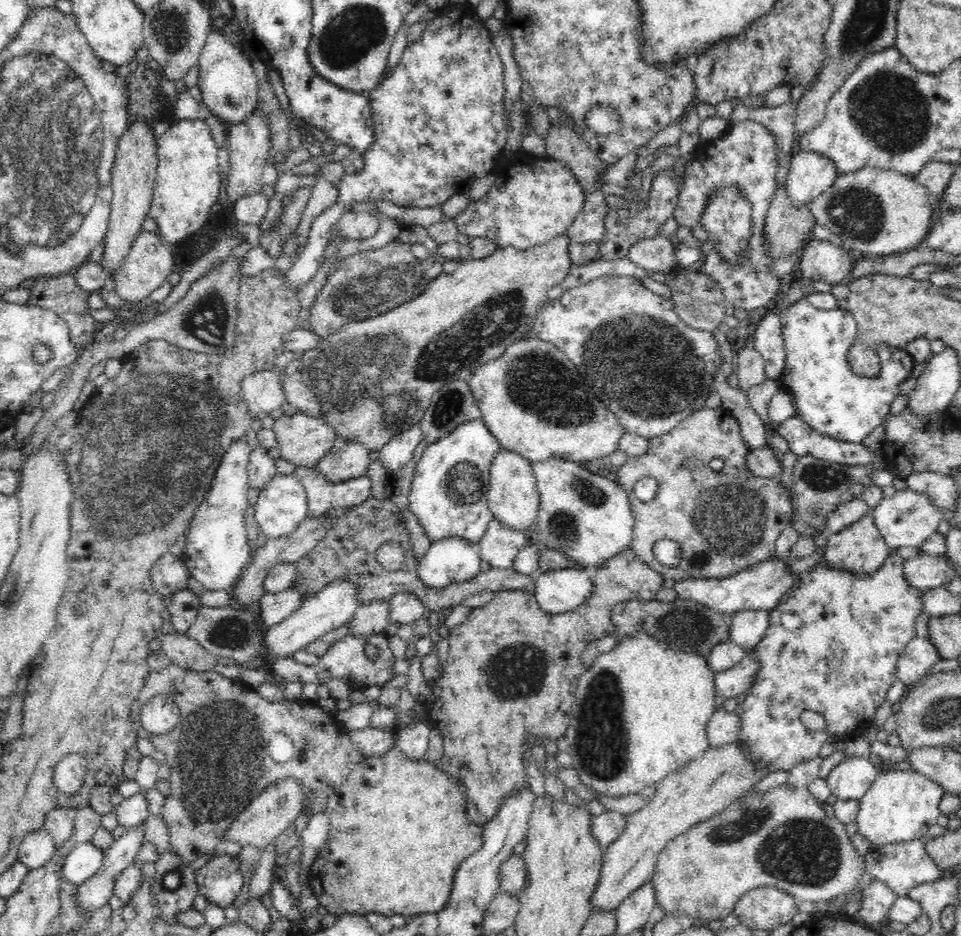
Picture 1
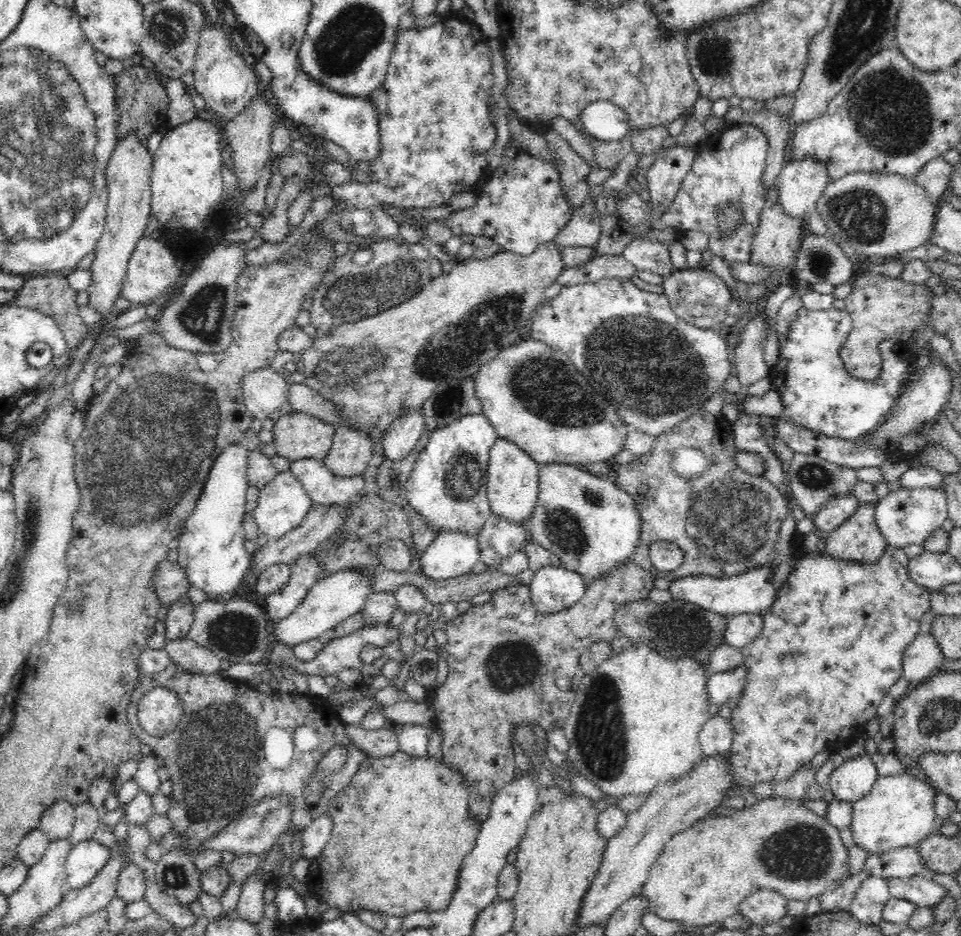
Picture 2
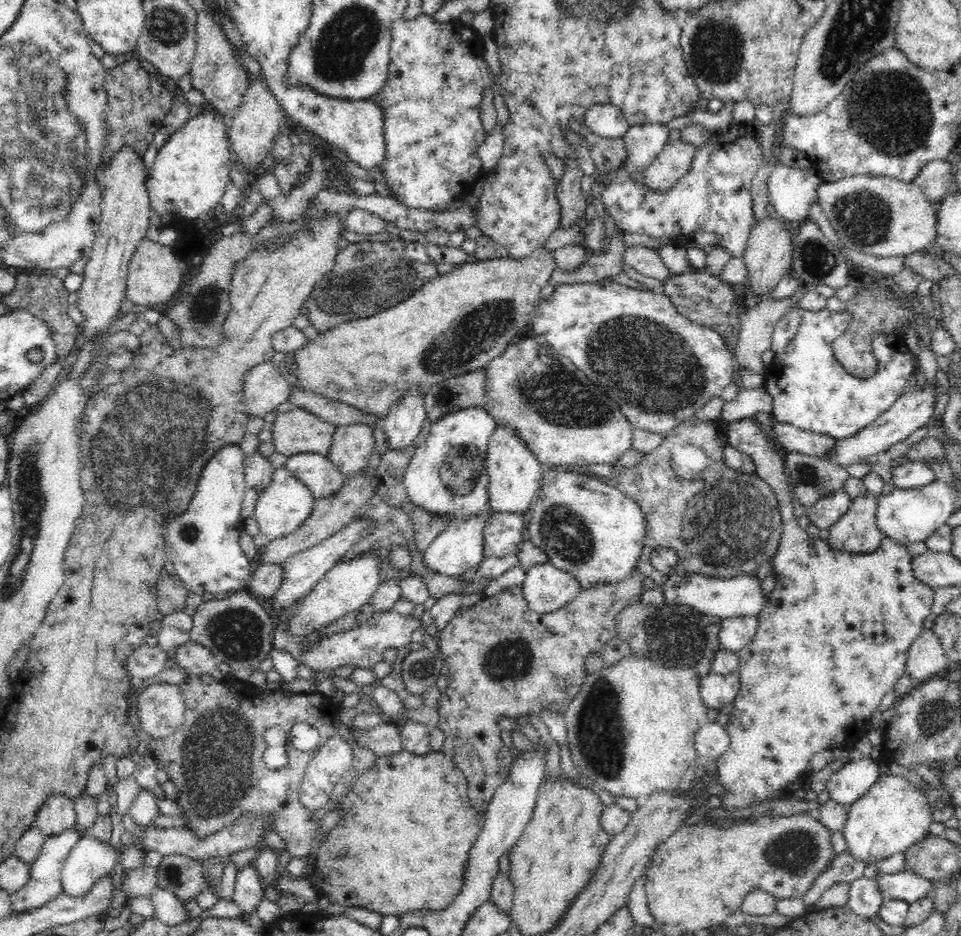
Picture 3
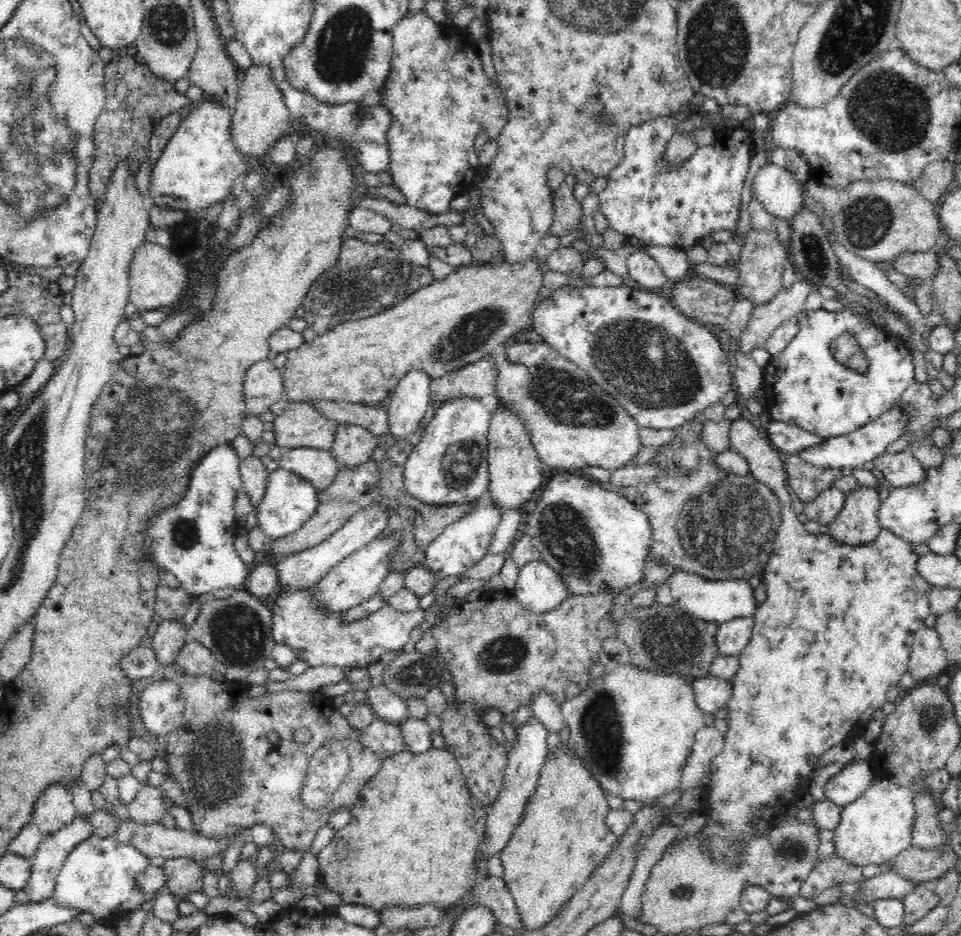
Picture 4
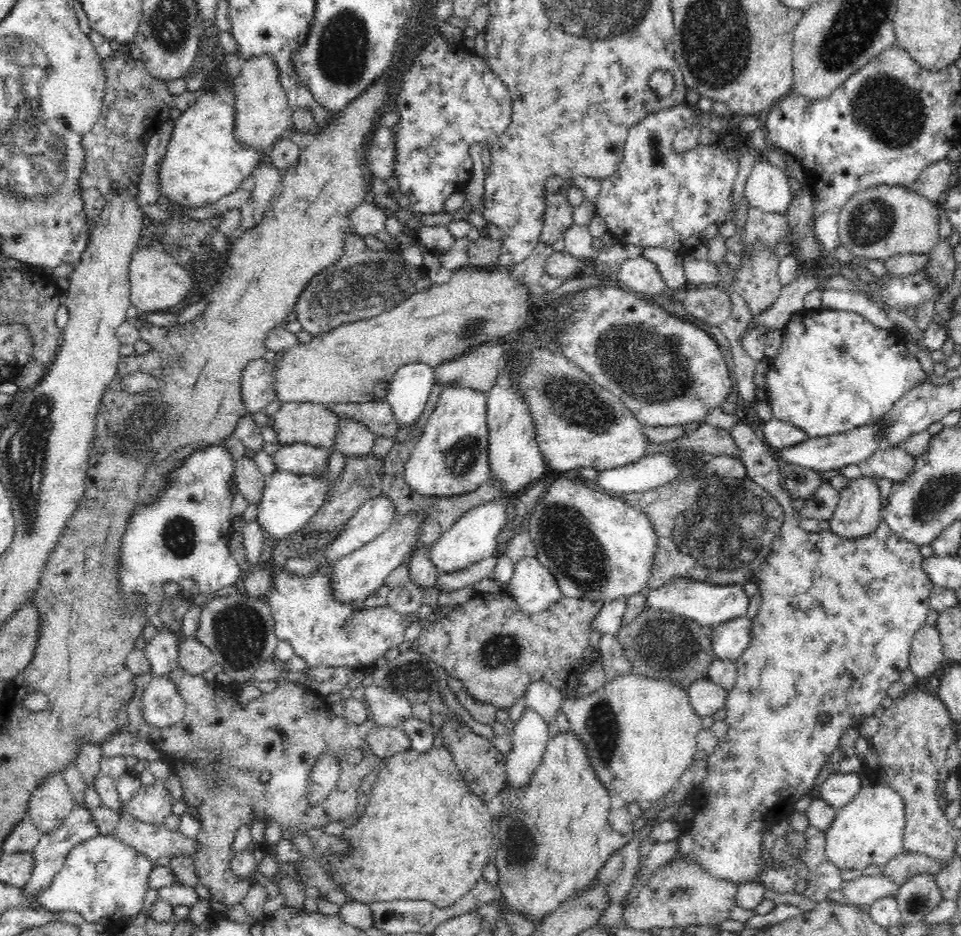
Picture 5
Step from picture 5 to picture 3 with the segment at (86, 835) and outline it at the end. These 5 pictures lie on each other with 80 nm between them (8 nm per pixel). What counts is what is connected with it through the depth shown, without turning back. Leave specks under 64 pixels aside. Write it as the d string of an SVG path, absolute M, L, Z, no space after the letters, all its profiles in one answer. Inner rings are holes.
M74 826L52 837L47 837L36 860L30 866L30 878L26 886L10 896L12 911L16 911L17 913L32 910L33 908L40 908L63 892L60 882L61 870L64 868L70 851L83 836L85 835L80 833L80 829Z

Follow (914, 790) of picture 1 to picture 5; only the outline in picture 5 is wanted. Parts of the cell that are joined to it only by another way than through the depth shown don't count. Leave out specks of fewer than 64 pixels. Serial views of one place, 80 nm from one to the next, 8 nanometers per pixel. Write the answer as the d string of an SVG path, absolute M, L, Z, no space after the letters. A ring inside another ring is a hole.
M886 784L869 785L854 800L835 812L830 828L825 830L825 859L839 870L864 870L867 866L884 866L903 852L905 805L896 790Z

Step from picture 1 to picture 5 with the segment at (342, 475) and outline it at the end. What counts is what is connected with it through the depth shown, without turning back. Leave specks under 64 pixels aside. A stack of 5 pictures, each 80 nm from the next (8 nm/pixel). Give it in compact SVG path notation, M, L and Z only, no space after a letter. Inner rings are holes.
M346 417L339 418L334 447L350 458L350 456L366 456L370 454L377 436L362 423Z

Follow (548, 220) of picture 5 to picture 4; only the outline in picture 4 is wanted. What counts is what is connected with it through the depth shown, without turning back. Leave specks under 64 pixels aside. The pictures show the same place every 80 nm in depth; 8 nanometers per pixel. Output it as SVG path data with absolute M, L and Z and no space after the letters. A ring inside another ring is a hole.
M566 174L565 180L552 194L554 198L554 222L550 225L550 235L563 237L580 226L582 205L574 197L578 182L576 174Z

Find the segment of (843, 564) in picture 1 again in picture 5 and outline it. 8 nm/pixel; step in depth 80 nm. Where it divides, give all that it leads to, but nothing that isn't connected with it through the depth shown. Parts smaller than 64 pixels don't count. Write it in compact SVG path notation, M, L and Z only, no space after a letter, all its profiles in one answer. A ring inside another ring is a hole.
M864 475L850 479L848 484L839 490L839 501L832 518L829 520L831 531L838 536L850 539L874 532L874 529L878 528L882 521L880 499L880 490L876 479Z

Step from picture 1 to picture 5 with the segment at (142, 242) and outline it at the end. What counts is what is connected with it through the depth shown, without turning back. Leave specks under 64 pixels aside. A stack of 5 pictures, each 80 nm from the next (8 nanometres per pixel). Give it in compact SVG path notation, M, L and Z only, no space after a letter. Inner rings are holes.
M154 246L138 247L129 264L130 298L132 305L141 314L161 313L175 307L192 290L192 278L174 258Z

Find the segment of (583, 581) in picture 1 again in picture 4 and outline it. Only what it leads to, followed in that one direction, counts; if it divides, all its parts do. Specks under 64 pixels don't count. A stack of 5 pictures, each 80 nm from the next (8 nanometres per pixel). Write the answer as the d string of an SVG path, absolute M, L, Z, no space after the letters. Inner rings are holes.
M542 560L519 567L512 591L524 607L536 614L554 610L570 596L562 577Z

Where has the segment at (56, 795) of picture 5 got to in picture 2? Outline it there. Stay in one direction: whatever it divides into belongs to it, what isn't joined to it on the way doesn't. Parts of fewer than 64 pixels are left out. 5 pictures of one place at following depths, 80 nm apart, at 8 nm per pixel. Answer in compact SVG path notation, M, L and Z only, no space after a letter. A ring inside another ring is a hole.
M58 800L42 813L38 828L46 832L50 840L69 838L73 831L75 816L74 805Z

